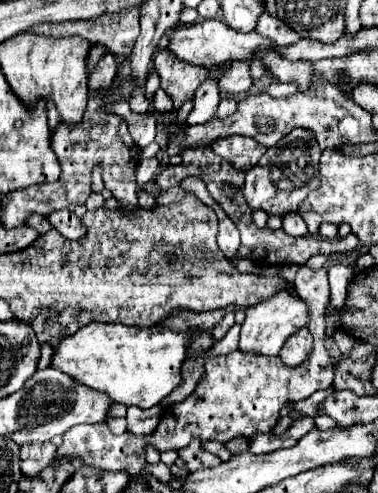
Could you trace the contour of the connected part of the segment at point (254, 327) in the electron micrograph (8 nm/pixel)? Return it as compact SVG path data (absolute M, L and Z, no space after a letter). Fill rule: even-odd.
M278 292L274 300L266 300L262 304L256 304L254 308L246 310L246 320L240 330L240 344L238 350L244 354L262 354L262 356L278 356L280 348L302 326L306 326L306 304L296 294L290 296L290 292Z

